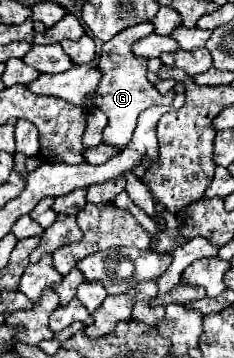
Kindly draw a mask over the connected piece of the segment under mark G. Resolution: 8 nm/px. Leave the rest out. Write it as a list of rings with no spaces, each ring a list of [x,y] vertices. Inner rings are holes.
[[[144,22],[138,26],[126,28],[124,32],[120,32],[120,36],[114,36],[112,40],[108,40],[102,46],[102,56],[98,62],[98,68],[102,70],[102,80],[100,80],[94,94],[90,94],[88,97],[93,101],[96,108],[100,108],[108,116],[108,126],[104,128],[104,144],[124,148],[132,138],[138,114],[150,106],[172,104],[172,100],[176,96],[174,88],[168,90],[168,94],[160,94],[146,78],[146,72],[148,72],[146,60],[134,56],[134,52],[132,52],[132,44],[144,36],[150,36],[152,32],[154,32],[154,24]]]

